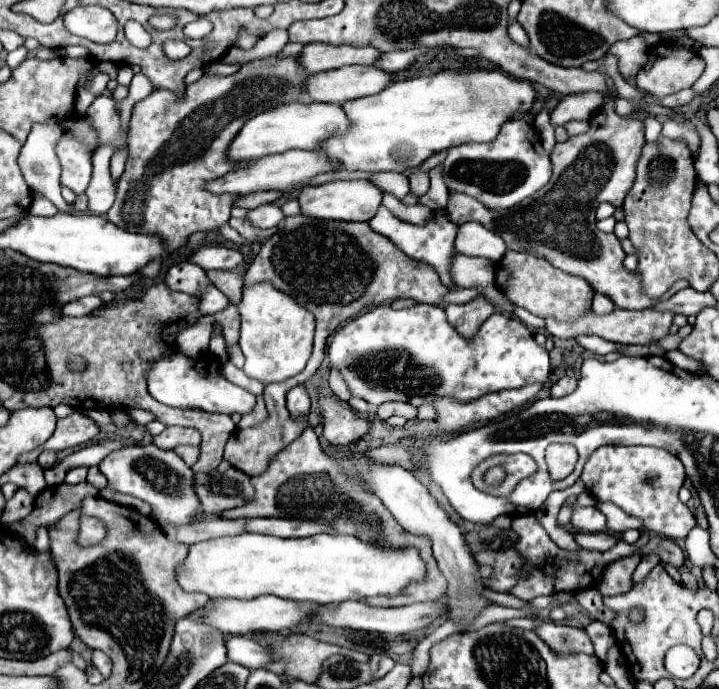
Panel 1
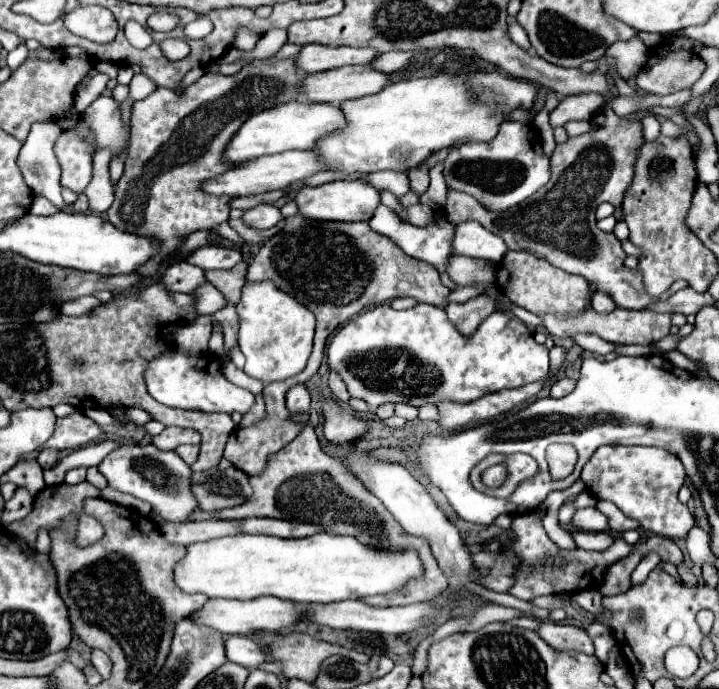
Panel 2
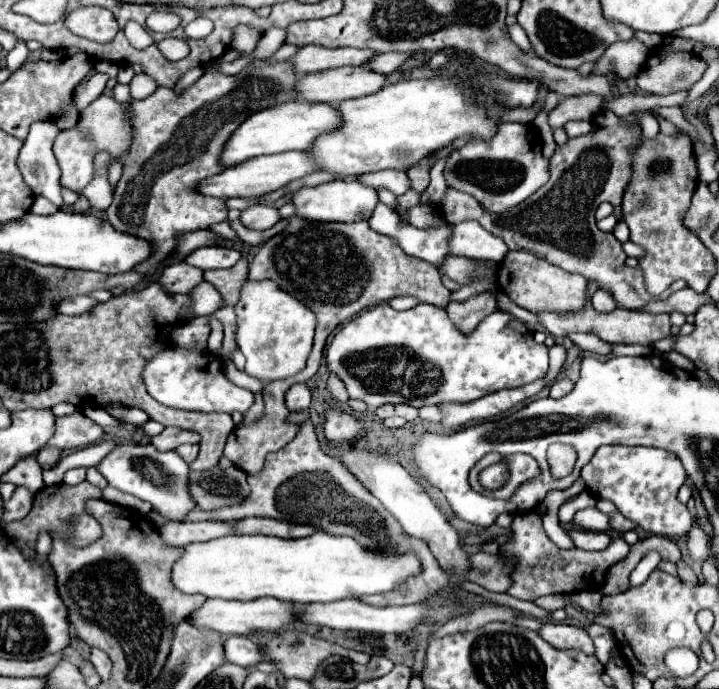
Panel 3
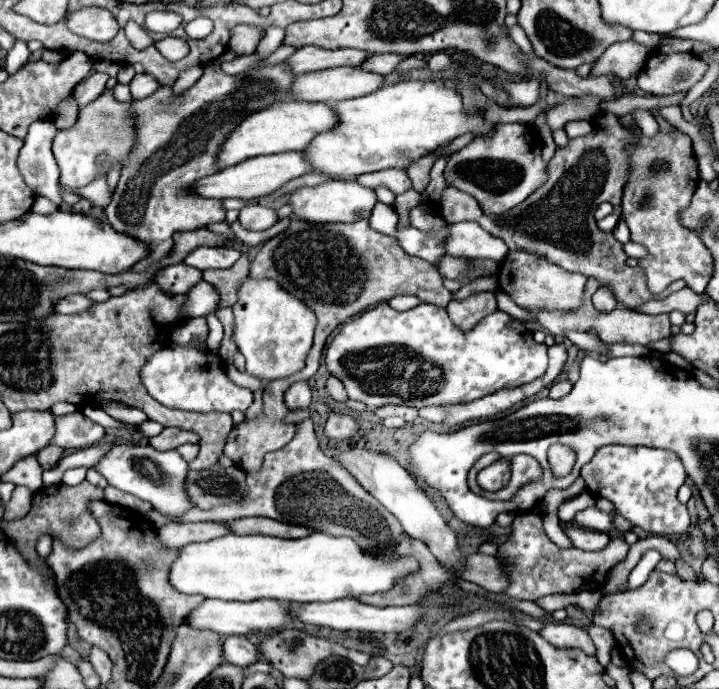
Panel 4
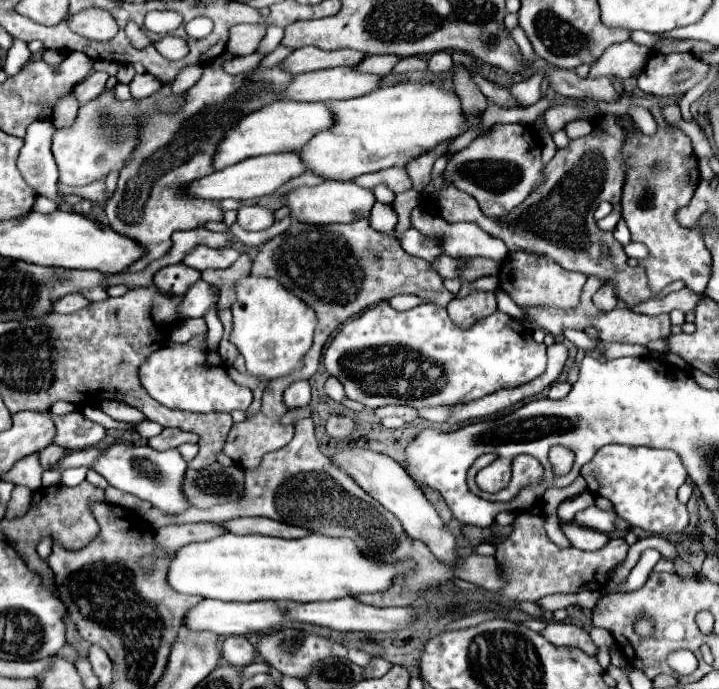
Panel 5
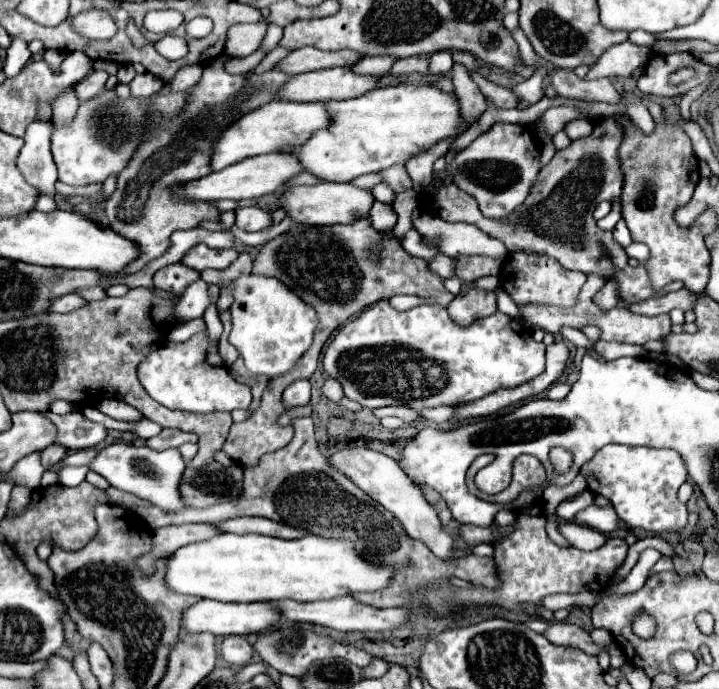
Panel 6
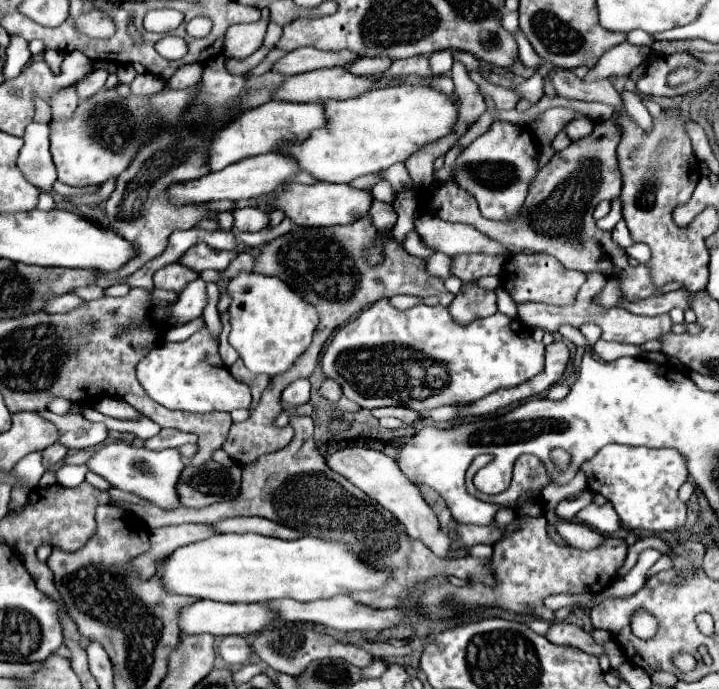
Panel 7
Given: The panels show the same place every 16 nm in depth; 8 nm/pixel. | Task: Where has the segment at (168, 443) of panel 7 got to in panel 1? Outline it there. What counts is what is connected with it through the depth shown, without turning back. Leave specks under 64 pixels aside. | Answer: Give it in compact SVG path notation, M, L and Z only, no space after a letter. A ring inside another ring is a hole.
M168 426L162 434L154 438L154 444L164 450L172 450L180 444L200 446L200 432L196 428L182 428L182 426Z

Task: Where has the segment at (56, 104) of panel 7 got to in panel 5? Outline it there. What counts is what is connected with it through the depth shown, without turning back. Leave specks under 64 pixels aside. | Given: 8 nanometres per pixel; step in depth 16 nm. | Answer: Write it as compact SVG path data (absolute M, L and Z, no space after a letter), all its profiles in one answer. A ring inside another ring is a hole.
M70 92L64 100L60 100L60 104L56 104L54 114L52 114L52 122L56 126L70 126L72 120L76 118L76 112L78 112L78 102L76 102L74 94Z

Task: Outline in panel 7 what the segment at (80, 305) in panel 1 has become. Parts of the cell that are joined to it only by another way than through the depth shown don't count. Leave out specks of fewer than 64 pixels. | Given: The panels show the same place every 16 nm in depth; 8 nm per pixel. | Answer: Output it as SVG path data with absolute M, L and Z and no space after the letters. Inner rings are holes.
M64 294L64 296L54 296L54 298L48 298L48 304L46 304L46 310L44 312L70 312L72 308L78 308L80 304L84 304L84 300L76 294Z

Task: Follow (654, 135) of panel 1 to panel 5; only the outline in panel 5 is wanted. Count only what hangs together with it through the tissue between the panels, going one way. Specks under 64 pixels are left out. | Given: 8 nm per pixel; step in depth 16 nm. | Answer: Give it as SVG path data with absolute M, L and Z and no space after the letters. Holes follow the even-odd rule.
M633 106L628 114L631 116L633 123L641 128L643 134L652 135L657 129L657 123L648 109L641 106Z

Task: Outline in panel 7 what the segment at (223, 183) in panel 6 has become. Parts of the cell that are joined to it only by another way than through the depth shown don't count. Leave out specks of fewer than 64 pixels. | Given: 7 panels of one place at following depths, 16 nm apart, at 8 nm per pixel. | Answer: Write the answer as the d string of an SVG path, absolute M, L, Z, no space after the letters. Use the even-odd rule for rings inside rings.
M280 152L260 154L260 156L252 156L252 158L240 160L236 164L230 164L224 170L210 172L204 178L190 180L186 184L174 184L174 188L170 188L170 200L176 202L176 204L188 204L188 202L258 198L258 196L272 194L280 184L284 184L286 180L290 180L298 172L300 172L298 162L292 156L288 156L288 154L280 154Z

